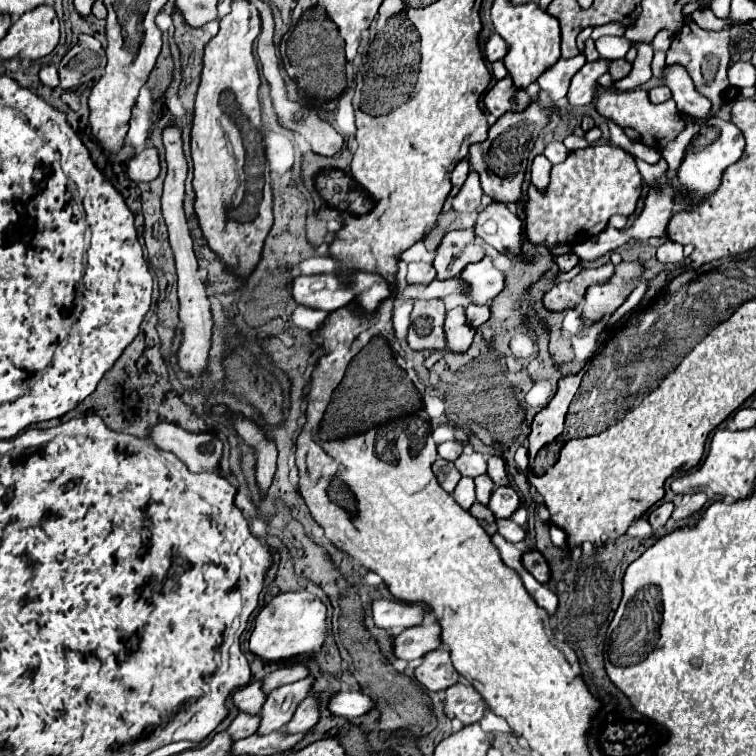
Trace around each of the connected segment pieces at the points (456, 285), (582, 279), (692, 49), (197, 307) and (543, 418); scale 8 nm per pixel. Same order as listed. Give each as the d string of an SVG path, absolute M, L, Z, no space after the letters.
M447 278L447 280L433 280L431 284L419 284L419 286L415 286L415 284L405 284L405 288L401 290L401 298L403 300L433 300L433 299L441 299L445 303L446 308L454 308L459 305L462 305L466 308L466 316L467 316L467 306L469 304L473 304L470 299L464 295L458 296L454 298L454 294L467 294L469 292L469 284L465 284L465 280L461 280L461 278Z
M605 264L605 266L593 268L593 270L581 270L573 280L559 282L557 286L553 286L545 294L543 304L551 312L561 312L561 310L575 308L575 306L579 306L581 298L585 296L587 286L603 284L607 278L611 278L611 274L613 274L613 264Z
M685 20L683 28L673 34L673 42L667 50L667 66L681 64L691 76L695 88L713 102L713 108L721 108L721 94L729 86L727 80L727 68L731 62L729 42L731 42L731 34L727 28L713 32L713 30L699 28L693 20Z
M167 126L163 132L163 144L167 150L167 178L165 178L165 190L163 190L163 218L169 228L169 242L175 254L175 264L177 264L177 276L179 276L179 318L185 322L183 328L183 344L179 348L179 366L191 374L191 376L203 376L207 372L207 354L211 346L211 310L209 310L209 300L205 294L205 284L201 282L197 274L197 258L193 252L193 240L189 236L189 226L187 218L183 212L183 190L185 190L185 176L187 176L187 162L183 156L181 148L181 134L177 126Z
M581 370L579 374L571 374L571 376L563 376L559 380L559 390L553 396L553 400L535 416L533 424L531 424L531 434L529 434L529 460L533 462L537 452L553 442L559 436L559 426L563 426L567 408L581 384L585 370Z

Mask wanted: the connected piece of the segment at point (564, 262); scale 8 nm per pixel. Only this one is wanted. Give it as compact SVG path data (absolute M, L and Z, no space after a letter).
M573 252L563 254L563 256L555 256L555 254L553 254L553 258L555 258L557 266L559 266L563 272L571 270L571 268L573 268L573 266L577 266L577 262L579 262L579 258L577 258L577 256L573 256Z

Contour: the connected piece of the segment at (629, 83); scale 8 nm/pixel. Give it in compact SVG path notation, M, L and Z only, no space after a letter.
M635 44L637 46L637 58L633 62L633 70L627 78L617 80L617 90L635 90L641 84L645 84L651 78L651 60L653 60L653 48L651 44Z

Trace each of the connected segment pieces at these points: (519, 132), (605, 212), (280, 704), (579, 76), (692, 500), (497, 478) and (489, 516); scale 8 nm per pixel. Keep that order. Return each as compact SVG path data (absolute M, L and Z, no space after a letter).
M533 100L531 106L517 114L517 112L507 112L503 114L491 128L489 128L489 138L481 144L473 144L469 150L469 164L475 172L481 176L481 186L483 192L493 200L493 202L503 202L503 204L515 204L523 198L523 178L529 166L527 156L531 154L533 140L537 138L539 130L543 124L549 122L545 114L541 112L539 104Z
M615 146L573 150L569 158L551 170L551 184L545 194L529 186L525 214L527 240L535 246L579 244L607 228L613 214L629 216L641 196L641 174L631 154Z
M303 678L299 682L285 684L283 688L275 688L261 708L261 726L257 732L269 734L283 728L295 714L299 702L305 700L311 686L313 686L313 678Z
M599 58L597 62L587 62L571 80L567 102L571 106L585 106L593 102L595 98L595 88L597 88L597 78L609 70L609 60Z
M705 492L691 494L689 500L687 500L683 506L675 508L675 512L673 512L671 518L677 522L677 520L683 520L683 518L687 518L687 516L691 516L691 514L697 514L697 512L705 506L705 502L707 502L707 494L705 494Z
M491 456L491 458L489 458L487 474L489 474L491 480L495 482L495 486L509 486L509 478L507 478L505 462L503 462L501 456Z
M475 502L473 506L471 506L471 510L469 510L477 520L479 520L479 524L485 528L485 532L489 534L489 536L493 536L495 532L497 532L497 524L495 524L495 516L493 516L493 512L487 508L487 506L483 506L483 504L479 504L479 502Z

